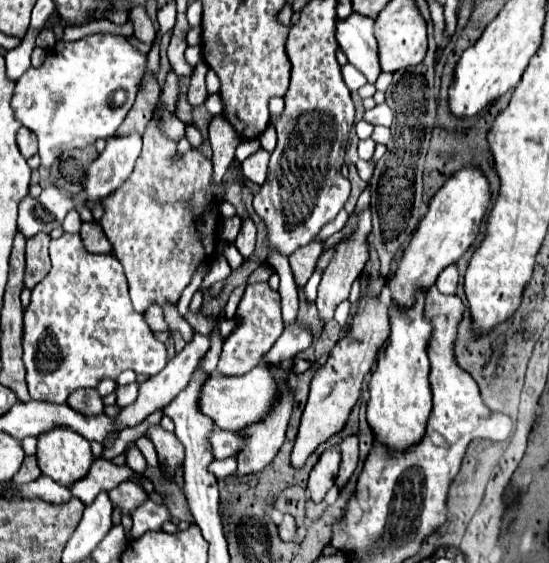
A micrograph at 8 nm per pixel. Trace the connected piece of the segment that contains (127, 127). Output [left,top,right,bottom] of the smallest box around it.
[116,79,160,135]

